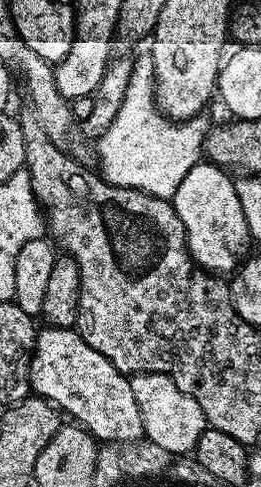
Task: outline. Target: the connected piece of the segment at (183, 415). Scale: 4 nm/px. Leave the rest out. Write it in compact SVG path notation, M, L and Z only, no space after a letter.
M140 372L130 379L132 394L135 395L136 406L140 410L142 430L149 443L160 446L173 454L193 453L200 434L208 427L204 410L170 376L155 372Z

